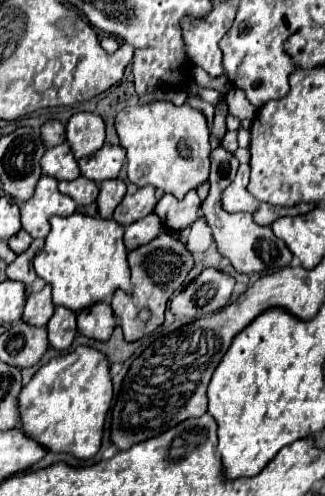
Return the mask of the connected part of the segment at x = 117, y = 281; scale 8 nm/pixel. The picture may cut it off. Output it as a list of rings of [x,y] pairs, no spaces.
[[[82,212],[72,216],[54,216],[52,230],[46,236],[44,250],[34,258],[34,268],[44,282],[52,286],[52,300],[56,306],[66,306],[80,312],[114,294],[116,288],[130,292],[128,250],[122,242],[124,226],[114,220],[92,218]]]

